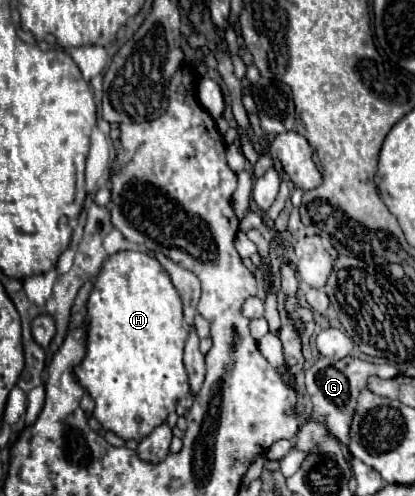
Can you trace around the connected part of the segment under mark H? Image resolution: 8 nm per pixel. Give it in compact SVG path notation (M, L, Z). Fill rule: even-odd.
M123 250L103 264L87 304L87 354L75 368L79 384L95 400L93 416L105 428L123 440L143 440L161 426L179 398L189 394L189 376L183 366L183 346L189 326L185 326L181 298L169 280L165 268L145 252Z

